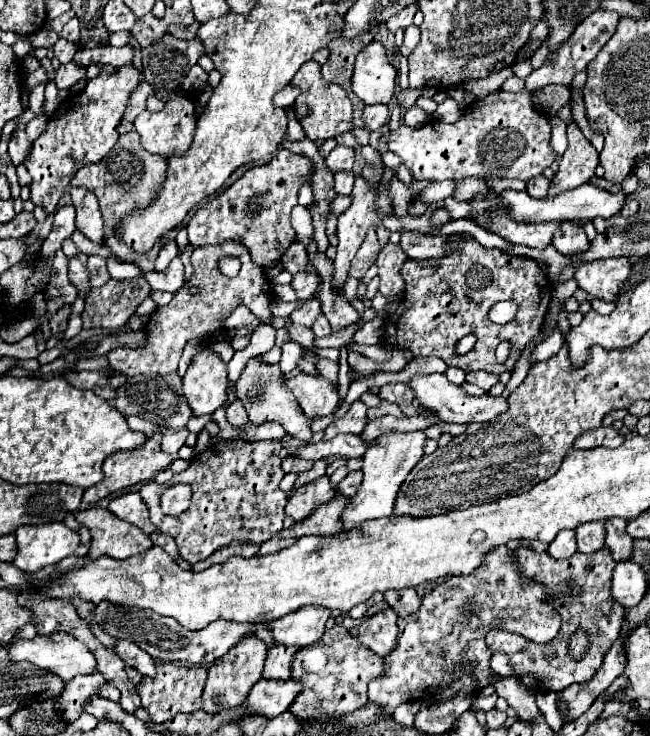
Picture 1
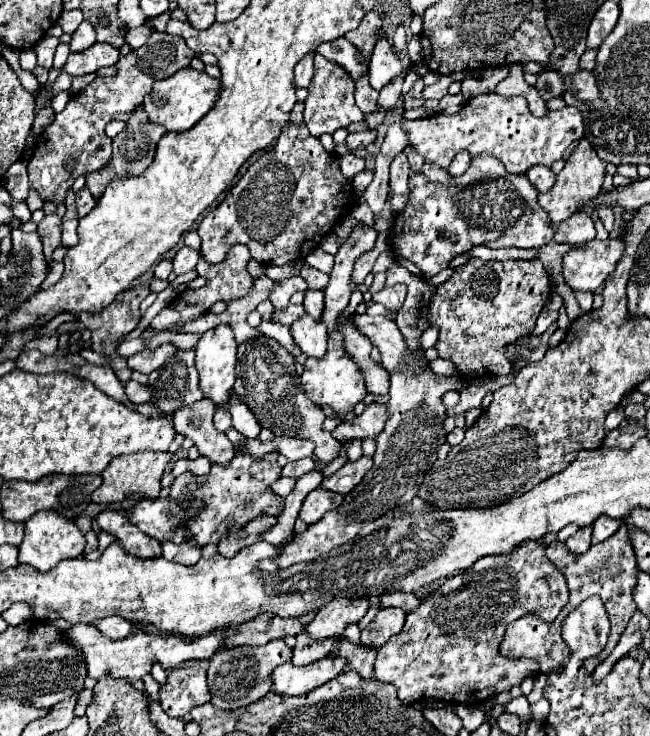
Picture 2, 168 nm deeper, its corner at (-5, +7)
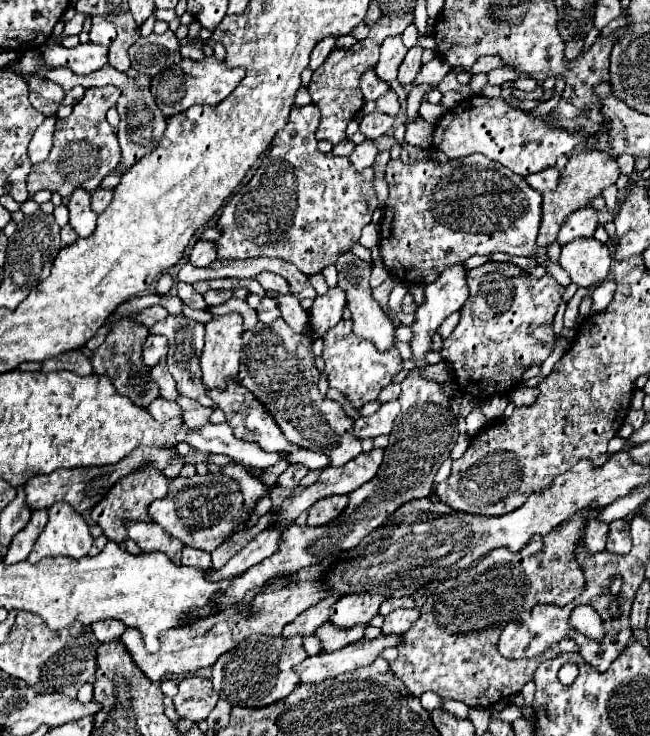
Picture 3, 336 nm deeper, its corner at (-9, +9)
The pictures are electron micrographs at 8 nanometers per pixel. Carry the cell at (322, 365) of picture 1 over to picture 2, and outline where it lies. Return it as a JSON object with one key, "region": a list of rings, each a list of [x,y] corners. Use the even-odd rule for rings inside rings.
{"region":[[[304,314],[290,326],[290,332],[292,332],[296,346],[306,356],[324,356],[326,354],[326,338],[328,338],[326,324],[322,324],[318,320],[310,320],[310,316]]]}

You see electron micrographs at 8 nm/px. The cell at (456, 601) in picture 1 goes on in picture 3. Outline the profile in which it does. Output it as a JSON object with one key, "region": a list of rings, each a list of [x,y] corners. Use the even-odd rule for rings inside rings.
{"region":[[[580,514],[578,518],[570,518],[556,526],[550,534],[546,536],[534,536],[520,552],[510,552],[506,548],[492,550],[486,554],[476,566],[462,570],[458,576],[448,578],[440,584],[440,588],[428,596],[426,604],[420,608],[420,618],[418,622],[400,636],[398,644],[398,658],[390,662],[390,670],[406,684],[408,692],[414,696],[422,696],[424,692],[432,690],[444,700],[460,700],[468,704],[470,708],[480,706],[480,708],[490,708],[494,706],[500,698],[516,694],[522,690],[526,682],[532,680],[536,668],[550,660],[556,658],[558,654],[566,652],[578,652],[576,642],[572,640],[562,640],[562,644],[556,644],[552,650],[546,650],[538,658],[530,660],[510,660],[498,654],[498,638],[504,630],[504,626],[514,620],[522,610],[528,606],[536,604],[554,604],[554,606],[564,606],[570,600],[574,600],[580,590],[582,590],[582,570],[578,570],[578,564],[574,562],[574,548],[578,546],[578,538],[582,536],[582,520],[588,514]]]}

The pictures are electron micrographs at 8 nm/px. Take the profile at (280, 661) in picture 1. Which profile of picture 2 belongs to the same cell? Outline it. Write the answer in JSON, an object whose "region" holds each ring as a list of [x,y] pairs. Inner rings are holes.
{"region":[[[306,632],[298,634],[298,644],[294,648],[294,658],[292,664],[296,666],[306,666],[312,662],[318,662],[322,658],[326,658],[332,650],[334,644],[338,642],[338,638],[328,638],[328,640],[314,640],[310,636],[306,636]]]}

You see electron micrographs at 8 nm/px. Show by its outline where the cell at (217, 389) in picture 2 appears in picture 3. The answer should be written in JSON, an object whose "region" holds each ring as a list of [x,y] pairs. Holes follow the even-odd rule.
{"region":[[[236,312],[214,316],[206,324],[206,344],[200,366],[208,388],[226,390],[226,382],[238,378],[242,332],[242,316]]]}

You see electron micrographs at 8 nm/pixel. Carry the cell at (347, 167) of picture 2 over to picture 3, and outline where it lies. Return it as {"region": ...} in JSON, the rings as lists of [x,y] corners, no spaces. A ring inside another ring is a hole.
{"region":[[[366,140],[366,142],[362,142],[362,144],[356,146],[356,150],[350,156],[350,162],[352,162],[352,166],[356,170],[364,170],[364,168],[372,166],[376,154],[378,154],[378,150],[376,150],[374,142],[372,140]]]}

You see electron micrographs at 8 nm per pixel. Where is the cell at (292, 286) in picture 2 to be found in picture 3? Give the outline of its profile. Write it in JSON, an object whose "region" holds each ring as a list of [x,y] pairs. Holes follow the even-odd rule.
{"region":[[[258,274],[256,278],[260,282],[260,286],[266,290],[266,292],[274,292],[274,294],[290,294],[290,284],[282,278],[282,276],[276,276],[276,274]]]}

